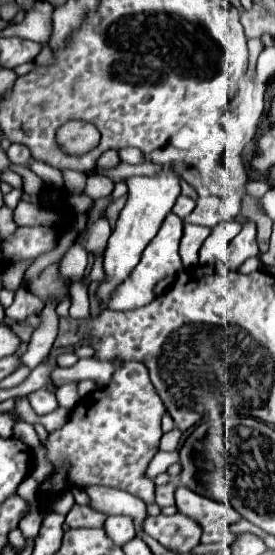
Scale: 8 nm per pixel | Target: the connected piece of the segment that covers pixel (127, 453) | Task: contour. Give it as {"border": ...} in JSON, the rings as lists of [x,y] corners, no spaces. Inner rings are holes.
{"border":[[[128,361],[120,373],[114,373],[114,381],[106,387],[106,389],[98,389],[92,395],[88,395],[86,399],[82,399],[74,411],[70,413],[68,423],[50,433],[48,435],[48,459],[54,463],[54,473],[40,483],[40,491],[42,493],[60,493],[68,487],[88,487],[88,485],[106,485],[106,487],[116,487],[122,491],[128,491],[136,497],[140,497],[142,501],[150,503],[154,499],[154,483],[146,481],[142,477],[142,473],[146,471],[146,465],[150,463],[150,459],[158,453],[160,447],[160,437],[162,437],[162,427],[160,427],[160,419],[164,415],[164,403],[158,397],[150,377],[148,377],[148,369],[144,363],[138,361]],[[64,465],[70,467],[70,473],[64,473]]]}

